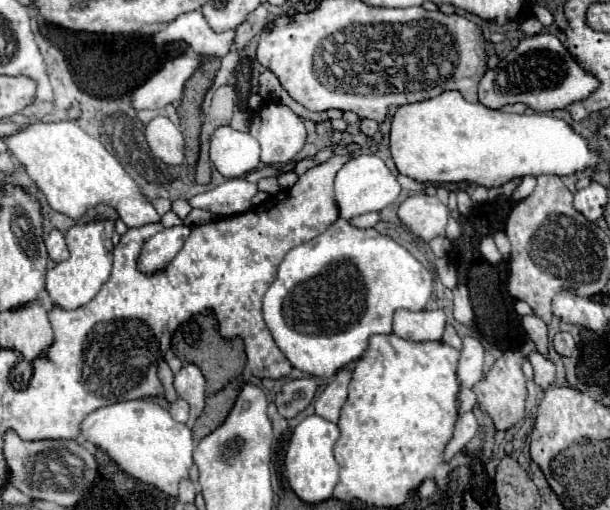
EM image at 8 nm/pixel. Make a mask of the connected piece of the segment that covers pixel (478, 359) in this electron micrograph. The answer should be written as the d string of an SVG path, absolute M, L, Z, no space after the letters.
M466 337L464 339L464 347L460 351L460 363L458 363L458 371L464 375L458 375L458 381L462 387L472 387L476 385L482 375L482 359L484 359L484 349L478 341Z

